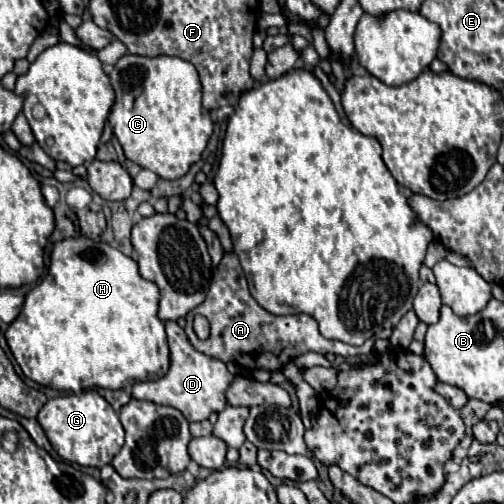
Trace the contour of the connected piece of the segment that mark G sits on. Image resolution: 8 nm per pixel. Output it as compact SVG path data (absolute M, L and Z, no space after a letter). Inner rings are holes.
M96 390L66 394L48 400L38 412L38 422L44 428L54 450L64 460L76 462L80 466L102 468L104 464L112 462L112 458L118 454L118 450L124 444L124 428L116 412Z

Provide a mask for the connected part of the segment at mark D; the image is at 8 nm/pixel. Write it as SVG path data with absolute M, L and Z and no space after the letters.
M176 322L166 324L166 336L168 336L168 348L170 348L170 368L168 368L168 372L158 380L148 380L148 382L134 384L132 386L132 398L176 408L184 414L184 418L188 422L206 420L212 412L224 410L224 406L226 406L224 392L234 378L228 372L226 364L218 358L206 356L206 354L198 352L196 348L192 348L184 330Z

